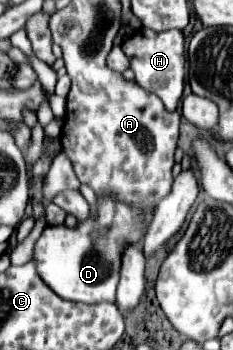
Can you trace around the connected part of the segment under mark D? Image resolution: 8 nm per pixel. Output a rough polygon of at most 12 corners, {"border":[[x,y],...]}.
{"border":[[98,195],[76,227],[34,245],[40,279],[68,301],[114,303],[124,249],[154,207]]}

